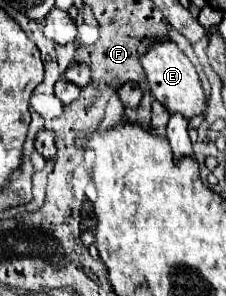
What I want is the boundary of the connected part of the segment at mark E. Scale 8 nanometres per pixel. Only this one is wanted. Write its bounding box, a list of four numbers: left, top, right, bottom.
[141,40,205,118]

